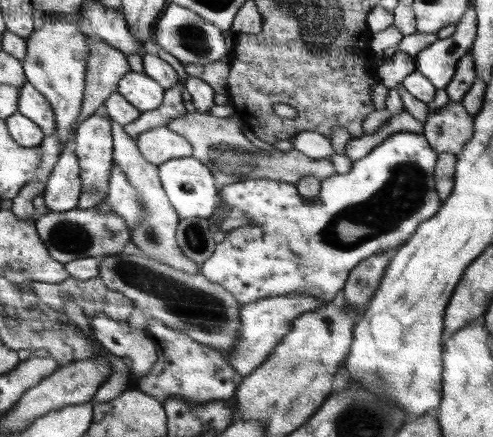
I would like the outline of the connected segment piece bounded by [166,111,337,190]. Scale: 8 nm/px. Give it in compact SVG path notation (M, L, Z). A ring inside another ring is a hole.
M198 111L192 112L192 114L188 113L186 116L176 118L166 124L166 128L188 140L193 147L193 158L209 166L218 190L236 182L262 178L296 186L296 183L306 176L314 176L322 182L337 173L332 161L312 159L295 149L286 153L278 150L262 151L262 149L254 147L243 136L243 130L240 128L242 126L247 125L237 114L229 118L216 118L210 113L198 113Z

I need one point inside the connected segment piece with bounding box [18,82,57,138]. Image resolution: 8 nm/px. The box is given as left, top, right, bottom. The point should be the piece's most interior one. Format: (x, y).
(33, 104)

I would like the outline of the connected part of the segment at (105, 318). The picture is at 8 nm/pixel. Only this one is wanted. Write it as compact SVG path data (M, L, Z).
M94 314L90 321L96 340L105 349L116 356L131 358L130 377L133 387L136 380L147 375L157 361L154 340L146 328L134 329L127 322L118 321L106 314Z

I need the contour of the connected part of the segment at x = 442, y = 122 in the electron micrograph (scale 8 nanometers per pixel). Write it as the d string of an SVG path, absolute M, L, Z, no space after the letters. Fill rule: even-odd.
M448 101L423 126L426 142L437 152L458 155L473 137L473 117L461 102Z

